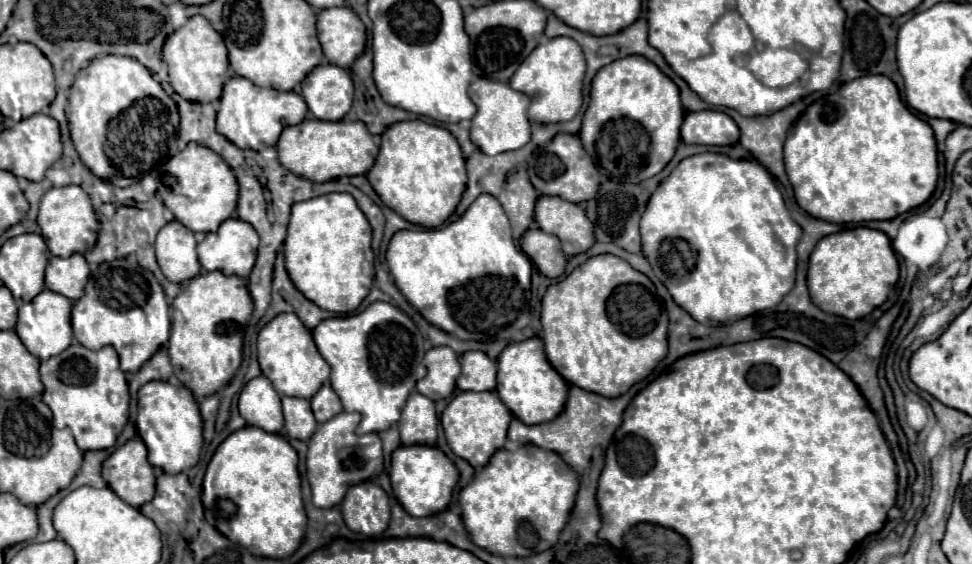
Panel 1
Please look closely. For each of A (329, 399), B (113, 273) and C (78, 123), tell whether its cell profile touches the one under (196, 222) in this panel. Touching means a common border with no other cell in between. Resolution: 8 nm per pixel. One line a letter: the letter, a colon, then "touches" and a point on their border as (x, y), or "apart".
A: apart
B: apart
C: touches (166, 160)

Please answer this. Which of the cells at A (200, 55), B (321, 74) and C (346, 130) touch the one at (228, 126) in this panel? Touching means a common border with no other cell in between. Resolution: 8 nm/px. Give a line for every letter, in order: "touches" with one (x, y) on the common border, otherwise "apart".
A: touches (223, 85)
B: touches (304, 101)
C: touches (289, 126)

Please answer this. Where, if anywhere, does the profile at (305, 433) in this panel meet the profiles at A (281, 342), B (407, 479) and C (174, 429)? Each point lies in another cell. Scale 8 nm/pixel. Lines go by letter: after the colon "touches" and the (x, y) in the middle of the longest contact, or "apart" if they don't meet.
A: touches (295, 396)
B: apart
C: apart

